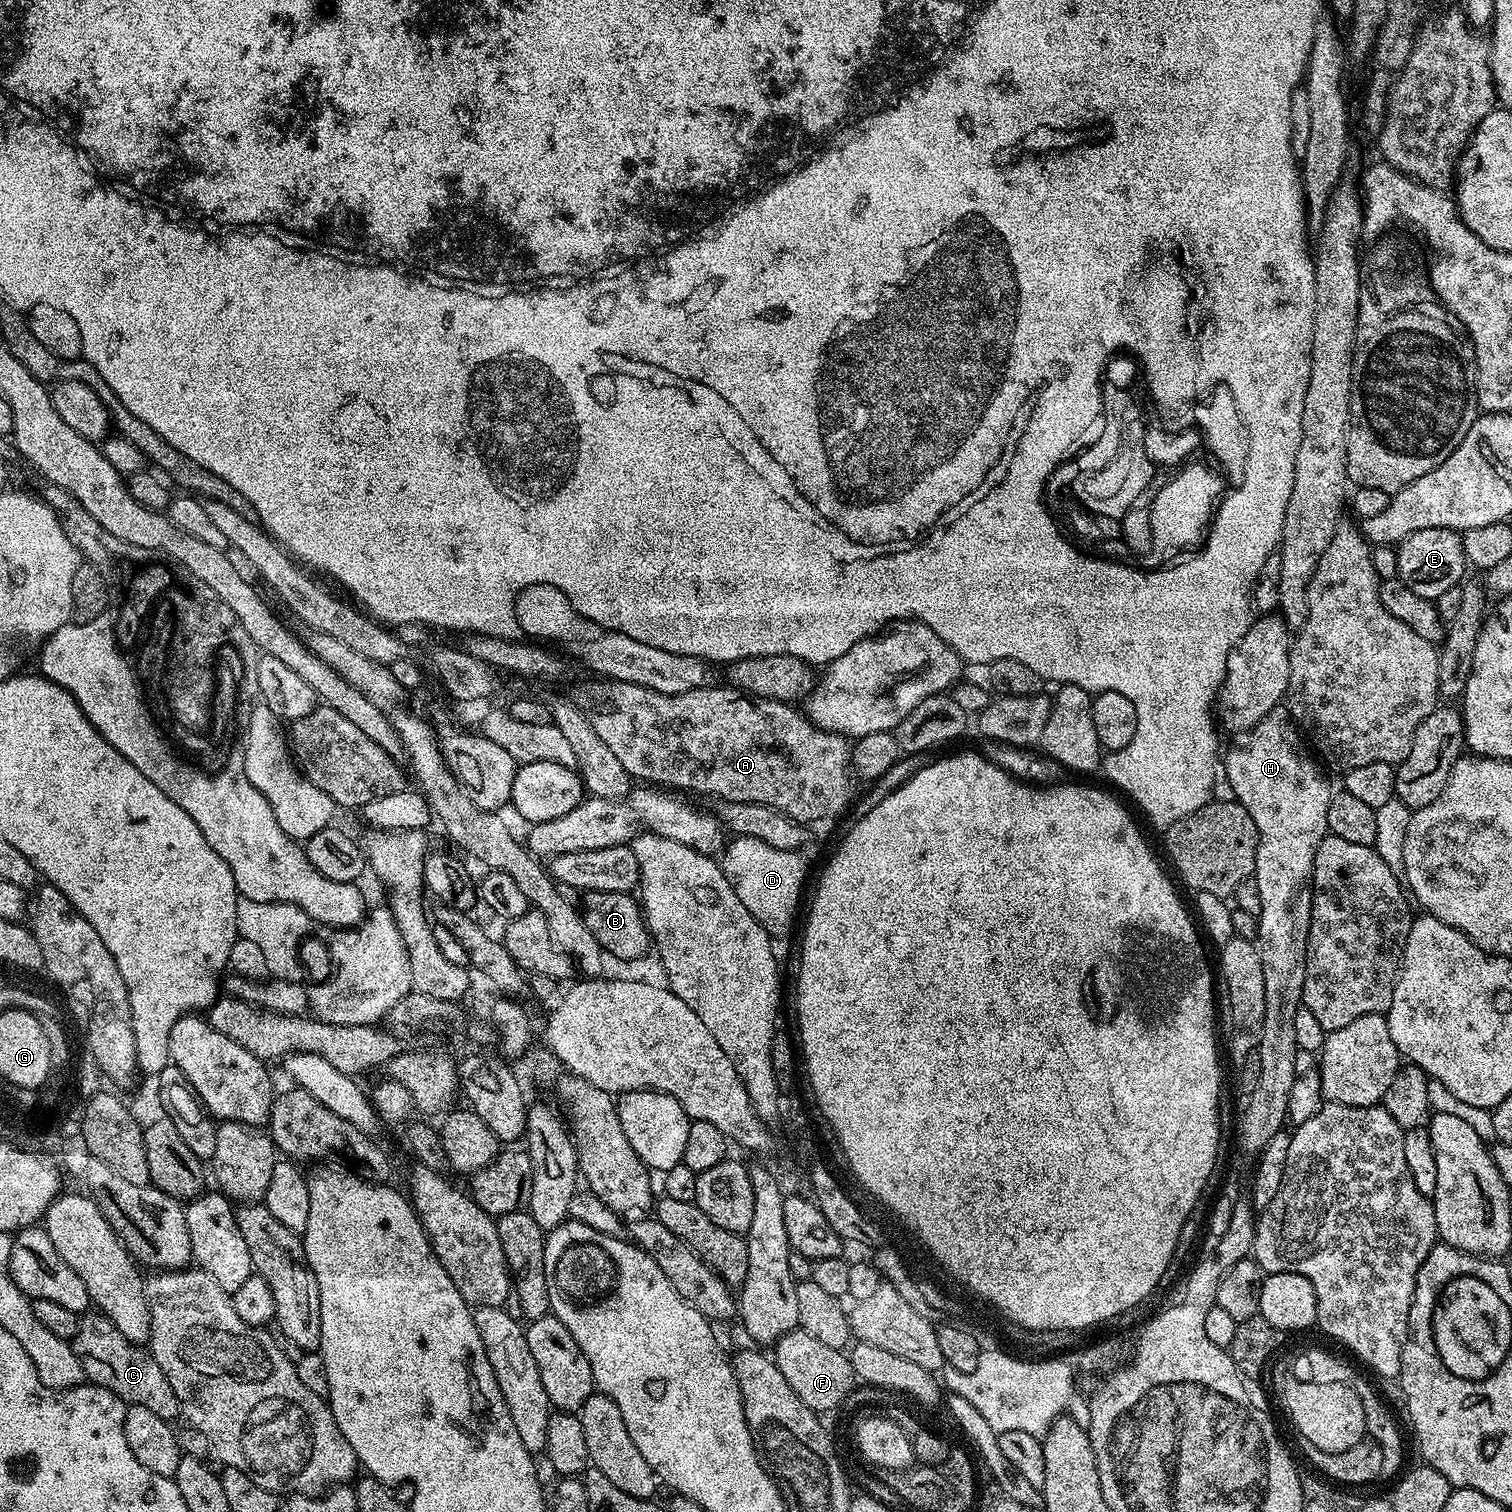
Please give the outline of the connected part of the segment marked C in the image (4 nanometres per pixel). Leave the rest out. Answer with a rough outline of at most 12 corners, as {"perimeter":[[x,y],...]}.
{"perimeter":[[102,1314],[71,1346],[85,1377],[172,1422],[178,1394],[151,1351]]}

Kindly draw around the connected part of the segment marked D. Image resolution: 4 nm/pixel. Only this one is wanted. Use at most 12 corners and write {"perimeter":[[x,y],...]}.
{"perimeter":[[729,839],[730,886],[776,946],[804,892],[799,851]]}

